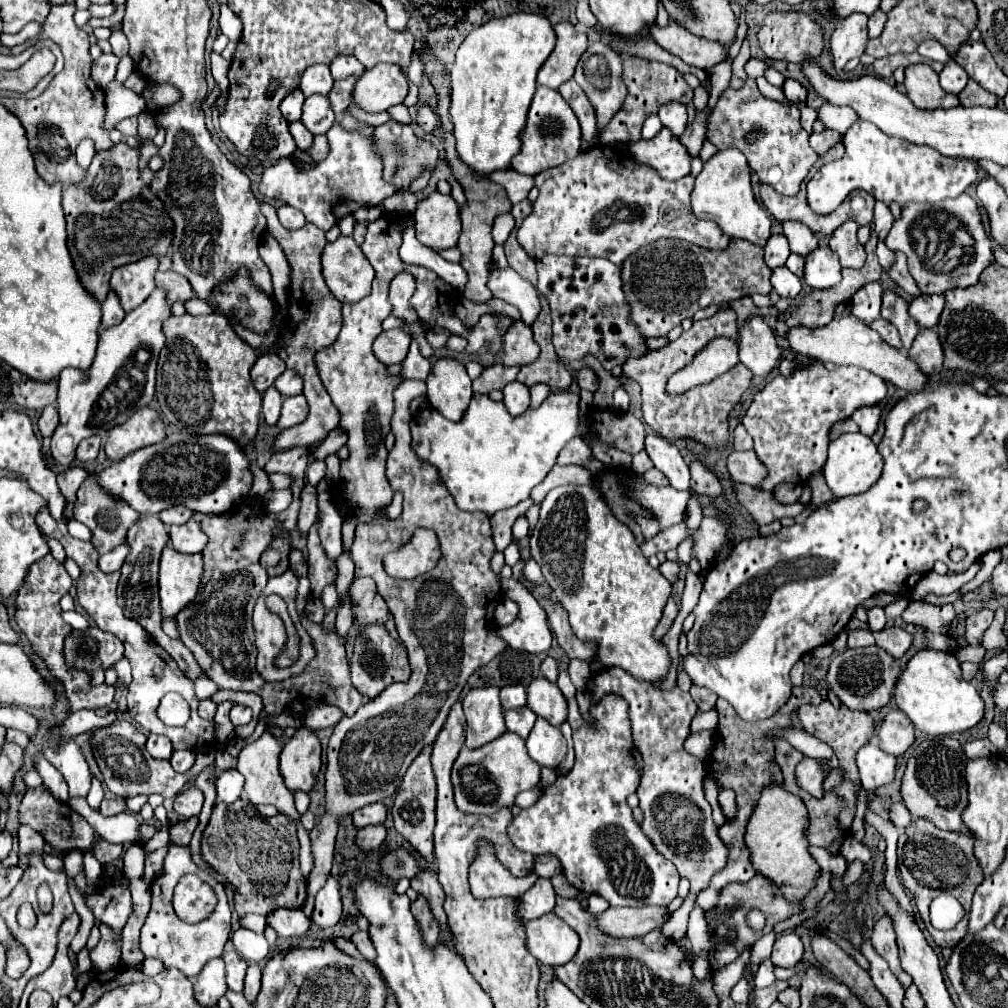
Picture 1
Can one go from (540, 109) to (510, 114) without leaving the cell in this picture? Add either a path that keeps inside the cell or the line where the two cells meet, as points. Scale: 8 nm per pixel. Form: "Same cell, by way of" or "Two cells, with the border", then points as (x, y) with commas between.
Two cells, with the border (511, 168), (512, 160), (514, 160), (515, 155), (518, 155), (522, 149), (522, 134), (523, 131), (526, 129), (527, 115), (537, 85)

